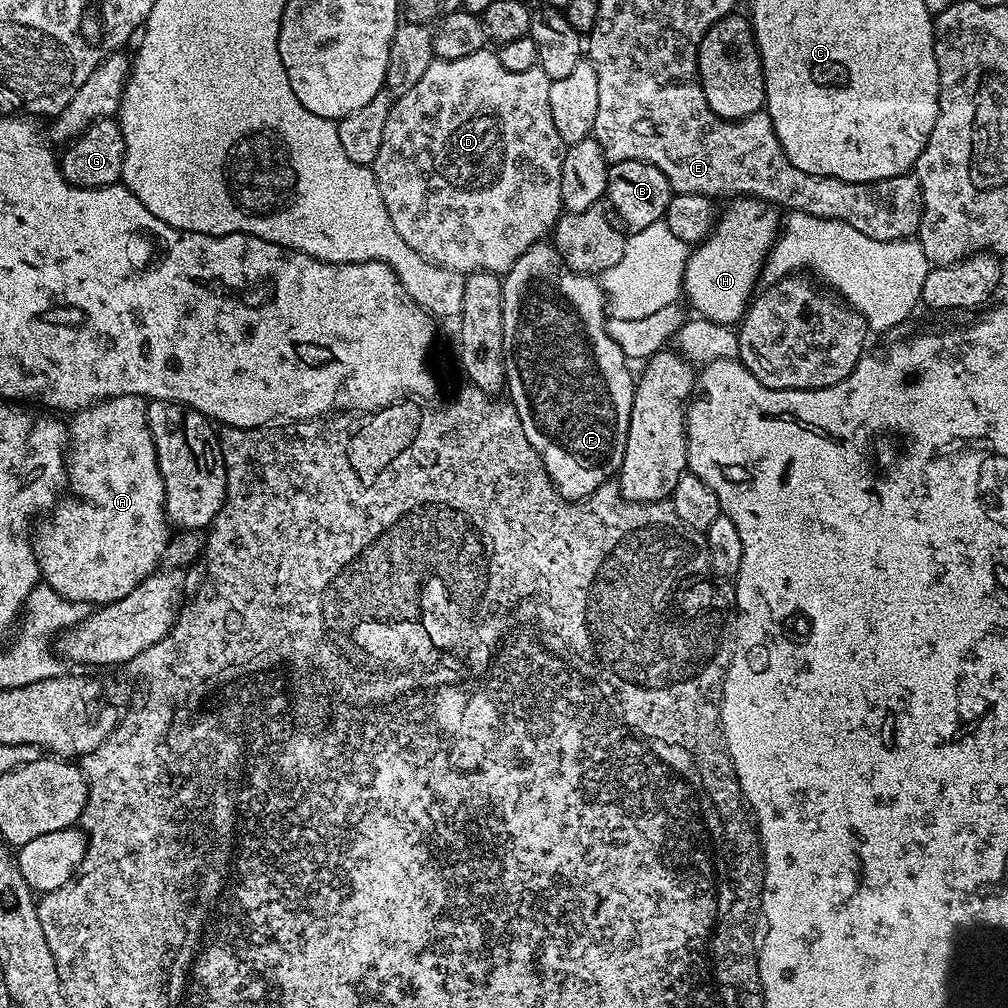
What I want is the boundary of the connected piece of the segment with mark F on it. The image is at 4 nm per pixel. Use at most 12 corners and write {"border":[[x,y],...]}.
{"border":[[503,273],[507,399],[560,496],[619,473],[634,372],[599,279]]}

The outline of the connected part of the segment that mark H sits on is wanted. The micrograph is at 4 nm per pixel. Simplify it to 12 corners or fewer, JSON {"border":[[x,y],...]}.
{"border":[[725,204],[689,251],[682,292],[732,326],[780,234],[775,204]]}

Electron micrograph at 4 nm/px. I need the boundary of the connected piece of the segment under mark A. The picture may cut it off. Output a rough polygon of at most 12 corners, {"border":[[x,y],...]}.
{"border":[[143,396],[67,425],[66,484],[34,532],[43,583],[91,606],[164,559]]}

